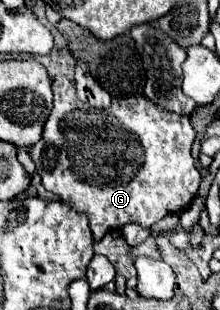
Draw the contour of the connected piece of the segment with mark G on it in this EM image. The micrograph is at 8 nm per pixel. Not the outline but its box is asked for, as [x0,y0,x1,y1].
[28,75,200,241]

